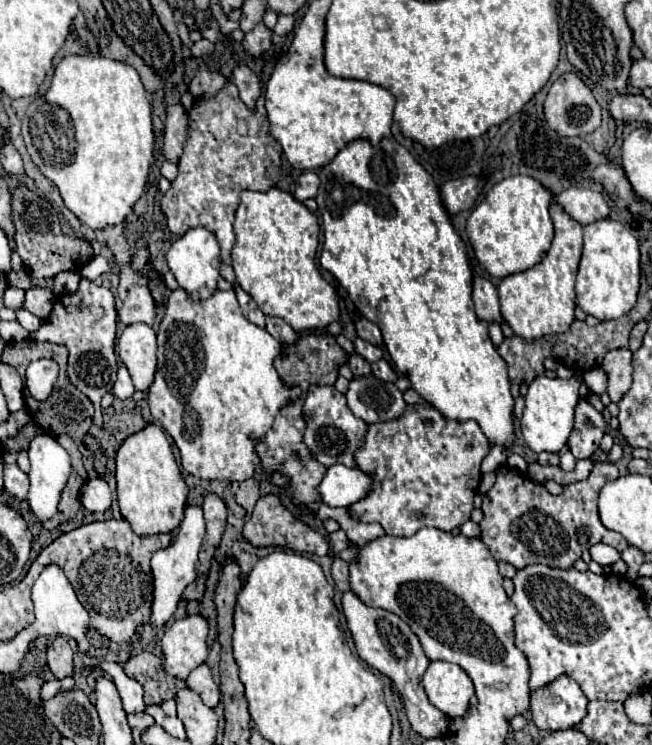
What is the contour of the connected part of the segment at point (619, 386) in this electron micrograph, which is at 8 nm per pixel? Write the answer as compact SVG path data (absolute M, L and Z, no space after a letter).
M626 348L606 352L602 368L608 376L608 396L612 402L620 402L632 386L632 352Z

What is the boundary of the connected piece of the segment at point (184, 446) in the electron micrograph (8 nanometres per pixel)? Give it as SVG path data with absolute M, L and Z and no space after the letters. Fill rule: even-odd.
M180 288L170 292L170 296L166 300L166 314L164 314L164 318L160 322L160 330L158 330L158 368L156 368L154 382L148 388L148 406L150 406L150 412L152 412L154 420L158 420L164 426L164 430L174 438L174 442L176 442L180 454L182 454L182 468L188 474L204 478L204 480L236 480L236 482L242 482L242 480L252 478L256 466L260 464L260 458L258 458L254 446L270 430L270 426L272 426L274 416L278 414L278 410L284 408L290 402L300 400L300 394L302 394L298 386L288 386L286 382L282 382L282 378L274 370L274 358L278 354L280 354L280 342L276 338L272 338L270 334L266 334L266 330L254 326L252 322L248 322L242 316L234 290L228 290L228 292L218 290L212 298L202 300L202 302L190 302L190 298L186 298L186 292L180 290Z

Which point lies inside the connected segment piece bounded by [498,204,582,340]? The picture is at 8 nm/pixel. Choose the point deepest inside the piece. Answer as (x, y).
(540, 301)

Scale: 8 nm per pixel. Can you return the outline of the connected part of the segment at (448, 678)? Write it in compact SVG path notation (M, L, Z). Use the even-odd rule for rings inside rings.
M444 660L430 662L422 676L422 686L428 700L450 718L466 714L468 700L474 694L474 684L466 672L458 664Z

